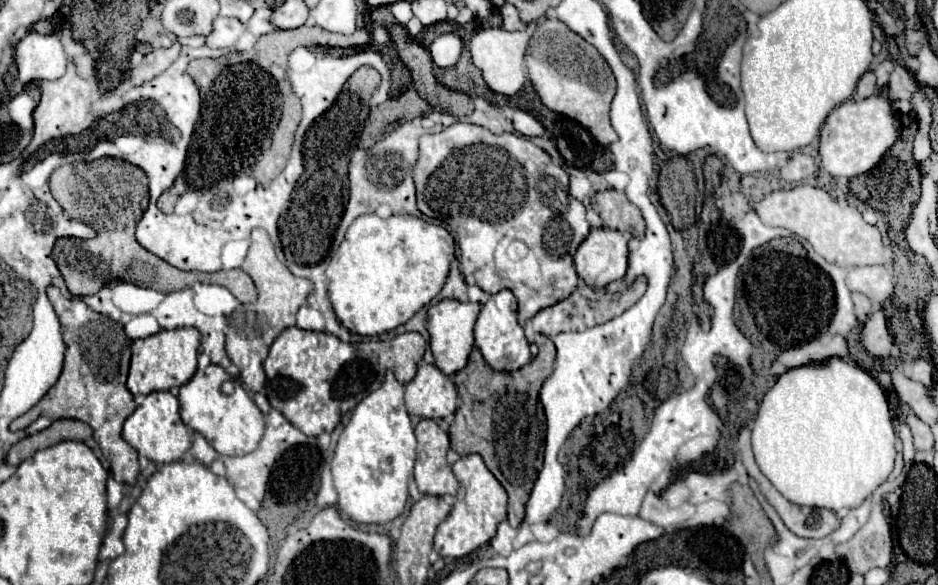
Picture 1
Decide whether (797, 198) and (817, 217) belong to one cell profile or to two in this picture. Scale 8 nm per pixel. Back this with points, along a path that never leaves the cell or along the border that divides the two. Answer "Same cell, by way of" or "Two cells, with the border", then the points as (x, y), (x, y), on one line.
Same cell, by way of (808, 210)

